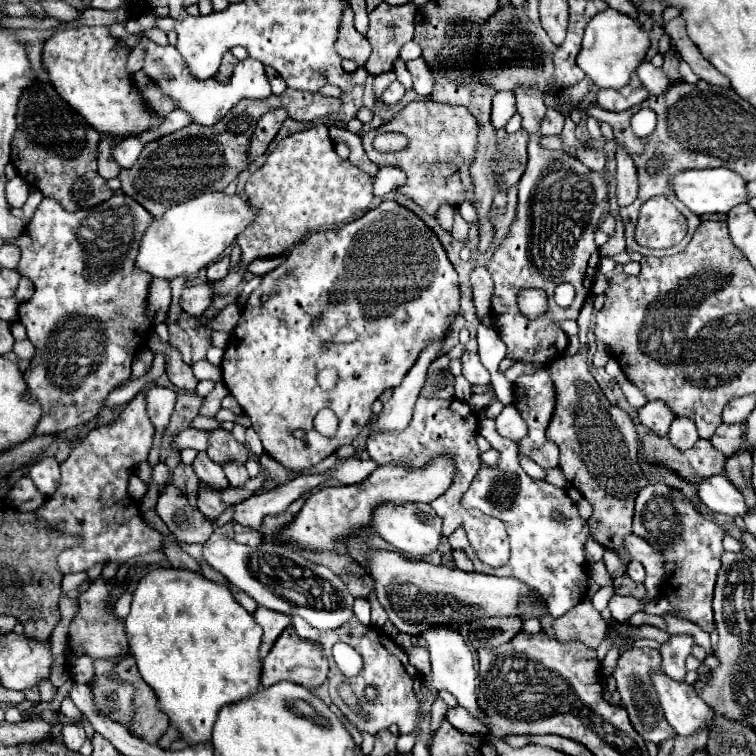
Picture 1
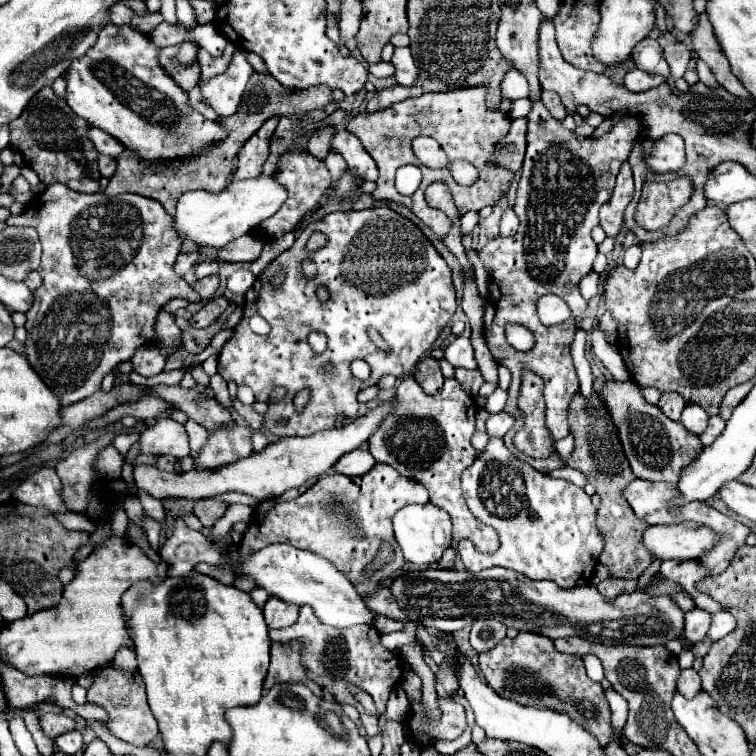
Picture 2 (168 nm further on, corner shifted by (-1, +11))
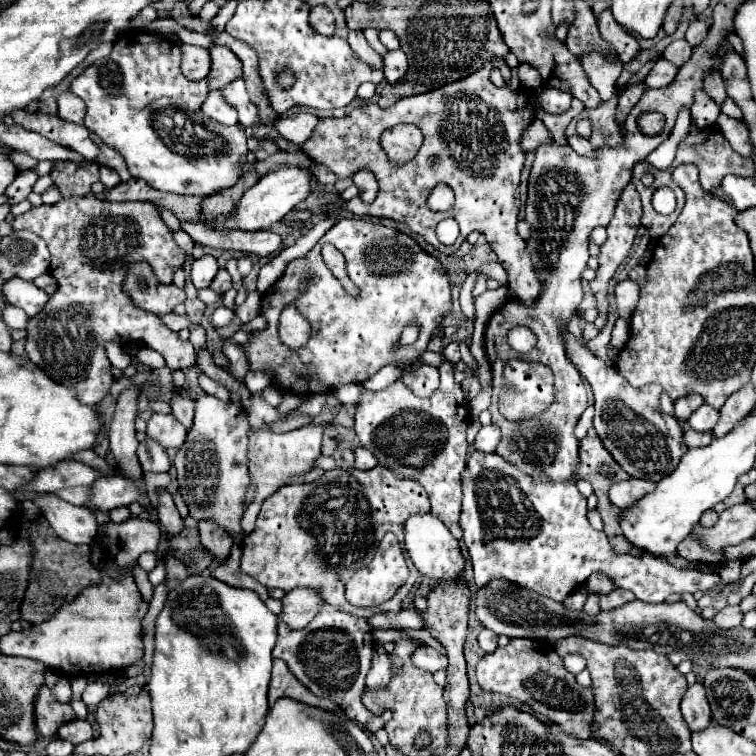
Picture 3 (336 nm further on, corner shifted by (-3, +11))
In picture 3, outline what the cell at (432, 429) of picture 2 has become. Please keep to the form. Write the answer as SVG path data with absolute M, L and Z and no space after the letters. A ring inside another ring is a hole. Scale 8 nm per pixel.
M449 361L439 367L439 373L441 387L429 399L415 397L401 379L383 391L365 391L355 411L355 433L361 445L377 457L379 465L391 469L399 479L419 481L431 499L431 513L461 539L461 471L465 469L469 449L465 439L469 401L455 381Z

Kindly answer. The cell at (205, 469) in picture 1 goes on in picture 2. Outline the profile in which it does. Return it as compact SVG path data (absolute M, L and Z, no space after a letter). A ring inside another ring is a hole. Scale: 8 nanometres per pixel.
M187 419L185 423L185 429L189 433L189 443L191 443L191 455L197 453L197 449L201 447L201 443L205 443L205 435L207 435L207 429L199 423L193 423Z

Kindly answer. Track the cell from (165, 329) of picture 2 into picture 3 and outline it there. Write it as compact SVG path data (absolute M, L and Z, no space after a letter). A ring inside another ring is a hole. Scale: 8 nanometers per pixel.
M147 263L131 265L123 287L133 297L137 307L155 313L157 317L171 313L175 305L185 301L185 291L175 285L157 283L157 279Z

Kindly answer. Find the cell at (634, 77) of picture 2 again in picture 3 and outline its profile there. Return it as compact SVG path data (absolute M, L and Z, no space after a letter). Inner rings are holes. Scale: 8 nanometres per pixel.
M663 57L655 63L655 67L649 71L649 75L645 77L645 85L647 87L665 87L665 85L669 85L673 79L675 79L675 75L677 75L677 67L675 65L671 65L669 61L665 61Z

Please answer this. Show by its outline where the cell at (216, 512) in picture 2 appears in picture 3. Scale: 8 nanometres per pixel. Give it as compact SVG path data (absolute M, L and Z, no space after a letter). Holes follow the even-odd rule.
M199 521L197 529L201 533L201 545L207 547L213 557L225 559L229 555L233 541L223 533L223 529L219 529L219 525L215 525L215 521Z

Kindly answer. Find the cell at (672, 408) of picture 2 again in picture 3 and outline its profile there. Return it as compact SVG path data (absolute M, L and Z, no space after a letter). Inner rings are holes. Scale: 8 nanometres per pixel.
M691 393L691 395L687 395L687 397L681 397L681 399L675 401L675 417L677 417L679 421L687 421L689 415L691 415L697 407L701 407L701 405L703 405L703 397L697 395L697 393Z

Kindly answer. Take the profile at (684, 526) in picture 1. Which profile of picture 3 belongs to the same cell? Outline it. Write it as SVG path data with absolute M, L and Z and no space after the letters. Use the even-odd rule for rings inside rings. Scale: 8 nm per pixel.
M627 479L627 481L621 481L621 483L615 483L611 489L609 489L609 499L613 505L617 507L627 507L627 505L633 505L635 501L639 501L639 497L647 495L647 493L653 493L655 491L655 483L651 481L643 481L643 479Z

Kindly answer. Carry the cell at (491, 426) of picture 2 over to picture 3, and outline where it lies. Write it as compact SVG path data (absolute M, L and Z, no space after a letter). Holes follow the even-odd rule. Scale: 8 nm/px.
M485 425L479 429L477 437L475 437L475 449L483 451L483 453L491 453L497 449L499 445L499 427L497 425Z

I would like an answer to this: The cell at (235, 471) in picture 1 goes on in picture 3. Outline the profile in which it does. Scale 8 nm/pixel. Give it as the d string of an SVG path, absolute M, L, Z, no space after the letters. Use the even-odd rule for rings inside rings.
M203 395L195 399L195 423L187 433L185 445L177 451L175 455L175 467L177 467L177 481L179 489L183 493L185 503L189 505L189 515L199 519L213 519L219 525L223 525L229 535L239 535L243 537L245 533L241 531L241 515L243 515L243 499L245 491L249 485L249 469L247 469L247 441L249 441L249 423L247 415L243 413L241 407L237 407L231 401L219 401L215 397Z

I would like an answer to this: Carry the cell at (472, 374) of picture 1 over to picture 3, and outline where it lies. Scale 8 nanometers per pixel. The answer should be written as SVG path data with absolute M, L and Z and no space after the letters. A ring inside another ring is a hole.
M453 341L453 343L449 343L445 349L443 349L443 355L445 355L445 359L449 361L449 363L459 363L461 361L461 353L459 353L459 341Z

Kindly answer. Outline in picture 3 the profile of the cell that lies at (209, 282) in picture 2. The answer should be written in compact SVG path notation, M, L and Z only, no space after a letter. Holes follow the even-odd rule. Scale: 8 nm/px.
M221 269L221 271L215 275L215 281L211 281L209 287L211 287L215 293L223 295L225 291L231 289L231 275L229 275L225 269Z

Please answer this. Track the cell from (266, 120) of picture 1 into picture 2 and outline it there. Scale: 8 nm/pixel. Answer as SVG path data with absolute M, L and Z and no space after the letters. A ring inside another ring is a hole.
M271 117L269 121L265 121L265 125L241 147L237 159L237 171L233 173L233 179L251 179L251 177L259 177L263 163L269 155L269 139L277 127L277 117Z

